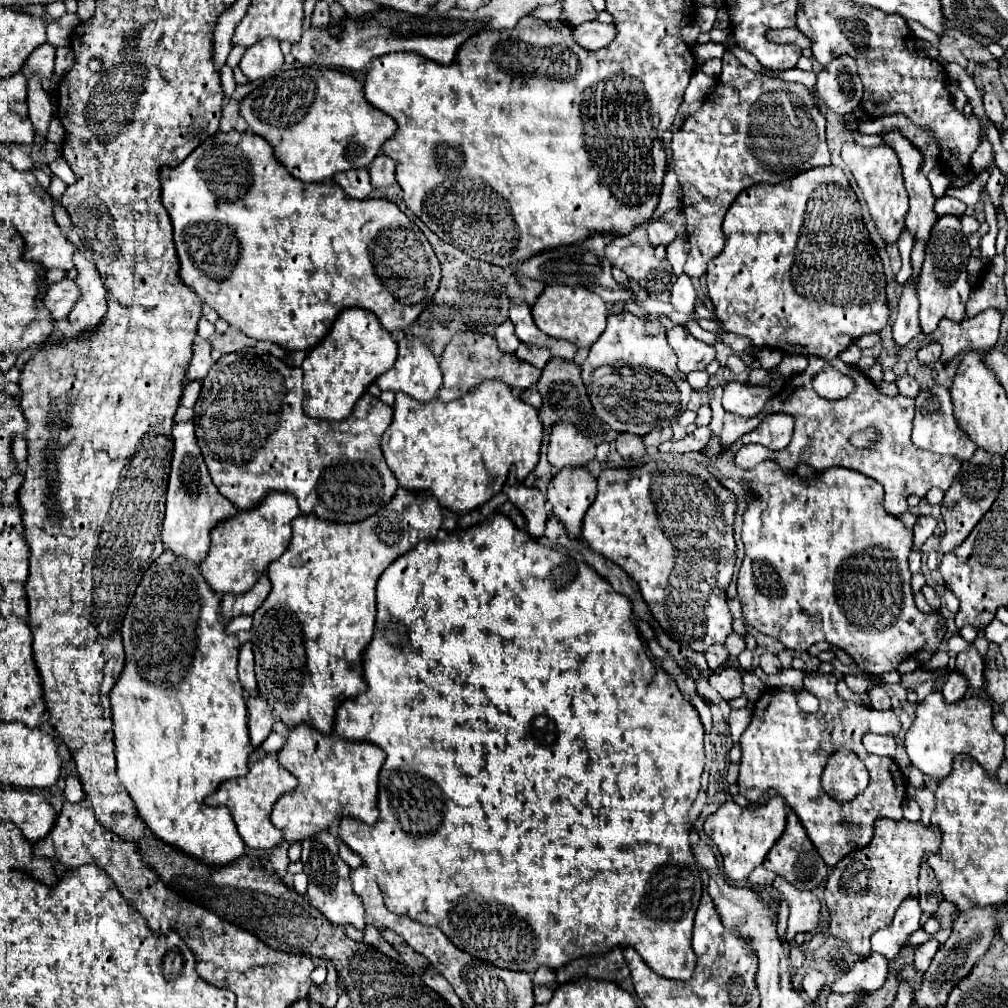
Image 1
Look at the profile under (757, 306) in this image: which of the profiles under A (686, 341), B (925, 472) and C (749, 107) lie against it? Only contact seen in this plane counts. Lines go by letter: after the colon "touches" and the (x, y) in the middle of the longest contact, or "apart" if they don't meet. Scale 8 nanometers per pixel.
A: apart
B: touches (823, 357)
C: touches (746, 189)

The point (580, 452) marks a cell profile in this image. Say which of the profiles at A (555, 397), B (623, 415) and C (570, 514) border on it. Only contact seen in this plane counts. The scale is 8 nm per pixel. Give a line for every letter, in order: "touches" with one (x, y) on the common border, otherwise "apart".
A: touches (576, 428)
B: apart
C: touches (572, 468)

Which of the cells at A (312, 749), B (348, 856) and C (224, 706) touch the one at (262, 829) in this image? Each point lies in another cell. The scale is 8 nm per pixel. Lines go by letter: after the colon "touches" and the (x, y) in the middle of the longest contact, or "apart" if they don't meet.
A: touches (282, 795)
B: apart
C: touches (227, 807)

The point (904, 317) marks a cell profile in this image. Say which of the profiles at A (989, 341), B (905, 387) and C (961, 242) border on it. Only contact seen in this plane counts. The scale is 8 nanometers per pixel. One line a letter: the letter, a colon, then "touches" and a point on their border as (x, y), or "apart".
A: touches (910, 341)
B: apart
C: touches (918, 308)

